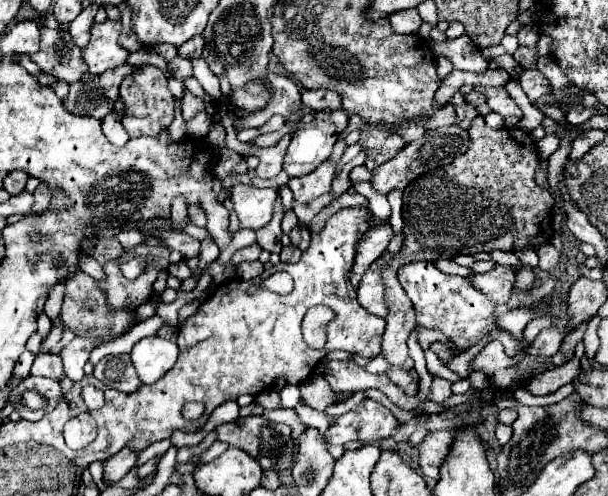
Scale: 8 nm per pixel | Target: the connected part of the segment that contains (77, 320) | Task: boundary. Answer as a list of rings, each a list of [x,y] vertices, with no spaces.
[[[75,271],[67,279],[67,287],[65,287],[65,299],[63,299],[63,309],[61,309],[62,325],[51,327],[51,333],[41,341],[41,353],[49,353],[49,351],[57,349],[57,343],[61,341],[64,327],[69,327],[71,331],[75,331],[77,335],[83,335],[83,337],[121,335],[121,333],[125,333],[125,331],[131,329],[133,317],[135,317],[135,313],[131,309],[123,309],[123,311],[111,311],[111,309],[107,309],[107,305],[105,305],[105,293],[101,289],[97,289],[95,281],[87,273]]]

